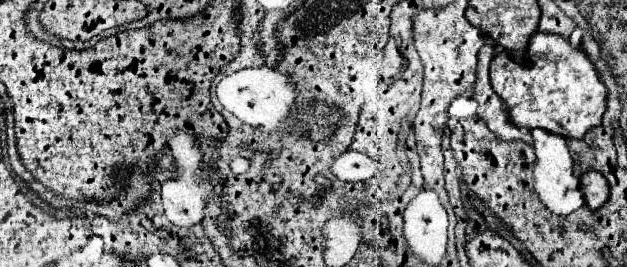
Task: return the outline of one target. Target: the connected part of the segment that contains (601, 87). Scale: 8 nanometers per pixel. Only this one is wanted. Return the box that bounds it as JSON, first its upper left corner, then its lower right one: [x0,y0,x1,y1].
[490,32,606,138]

